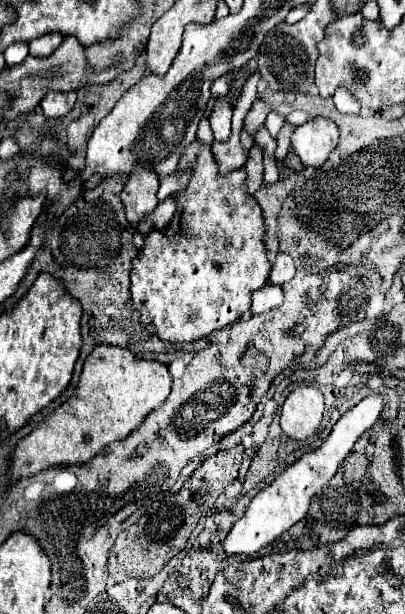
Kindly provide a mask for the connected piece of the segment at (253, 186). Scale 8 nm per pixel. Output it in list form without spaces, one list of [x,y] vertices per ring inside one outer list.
[[[253,146],[249,150],[249,160],[245,164],[245,170],[247,170],[247,192],[249,194],[255,194],[261,186],[263,186],[263,152]]]

